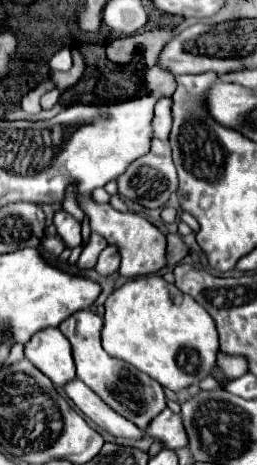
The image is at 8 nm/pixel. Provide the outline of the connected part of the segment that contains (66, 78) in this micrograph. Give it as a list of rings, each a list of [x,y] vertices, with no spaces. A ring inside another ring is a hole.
[[[73,49],[73,67],[69,71],[53,71],[51,73],[51,81],[55,83],[57,89],[67,89],[71,85],[75,85],[81,77],[81,53],[77,49]]]

